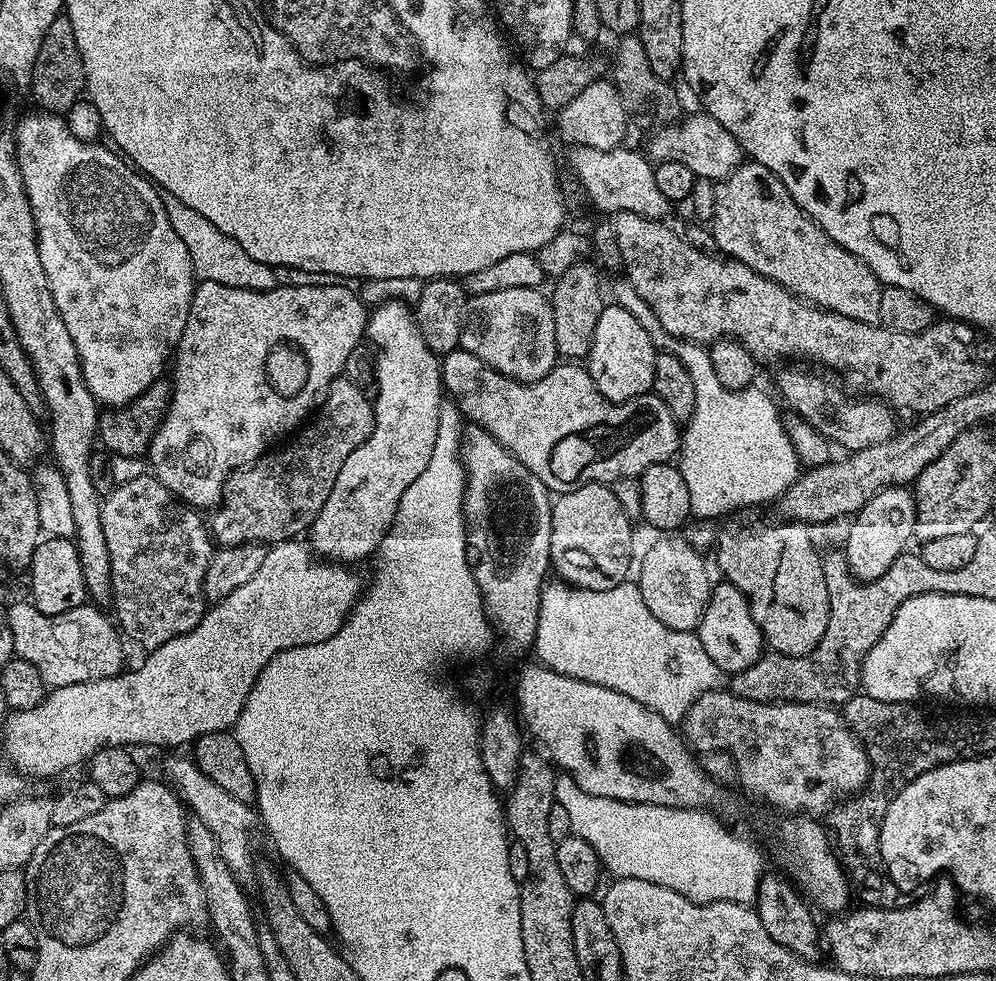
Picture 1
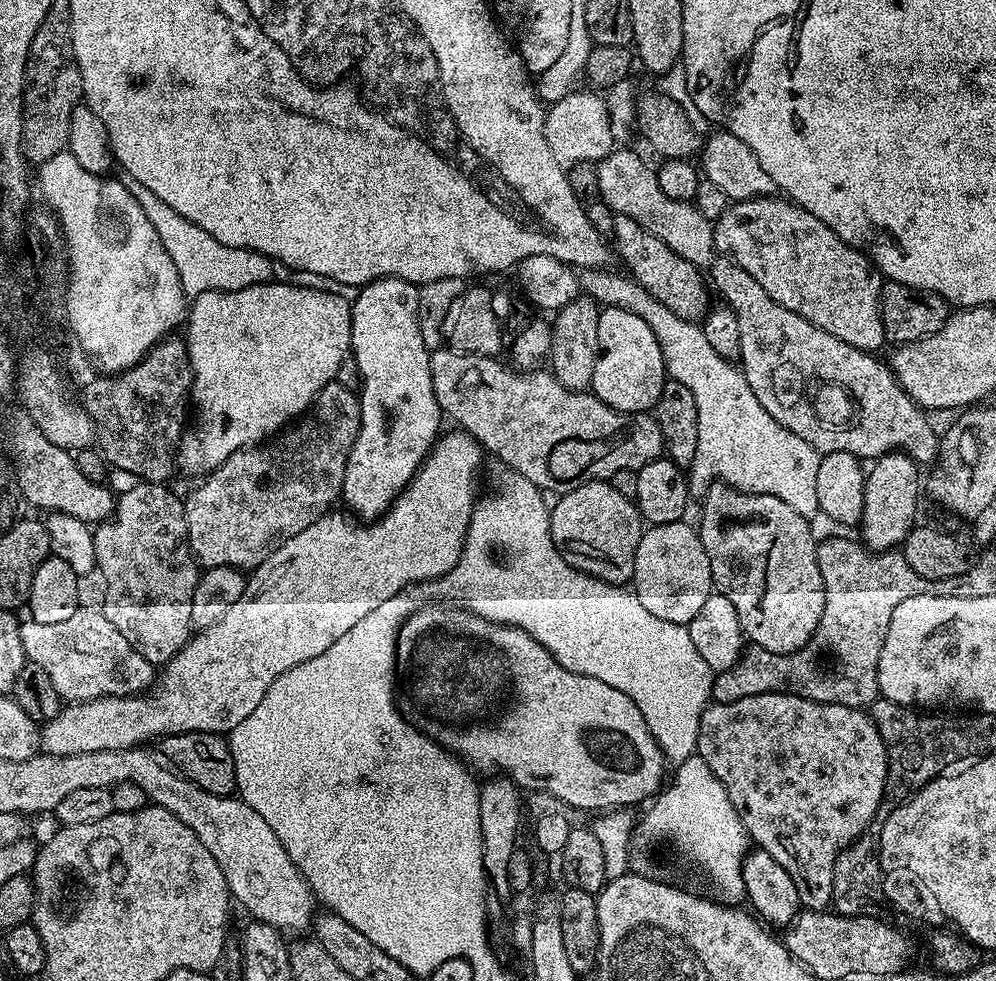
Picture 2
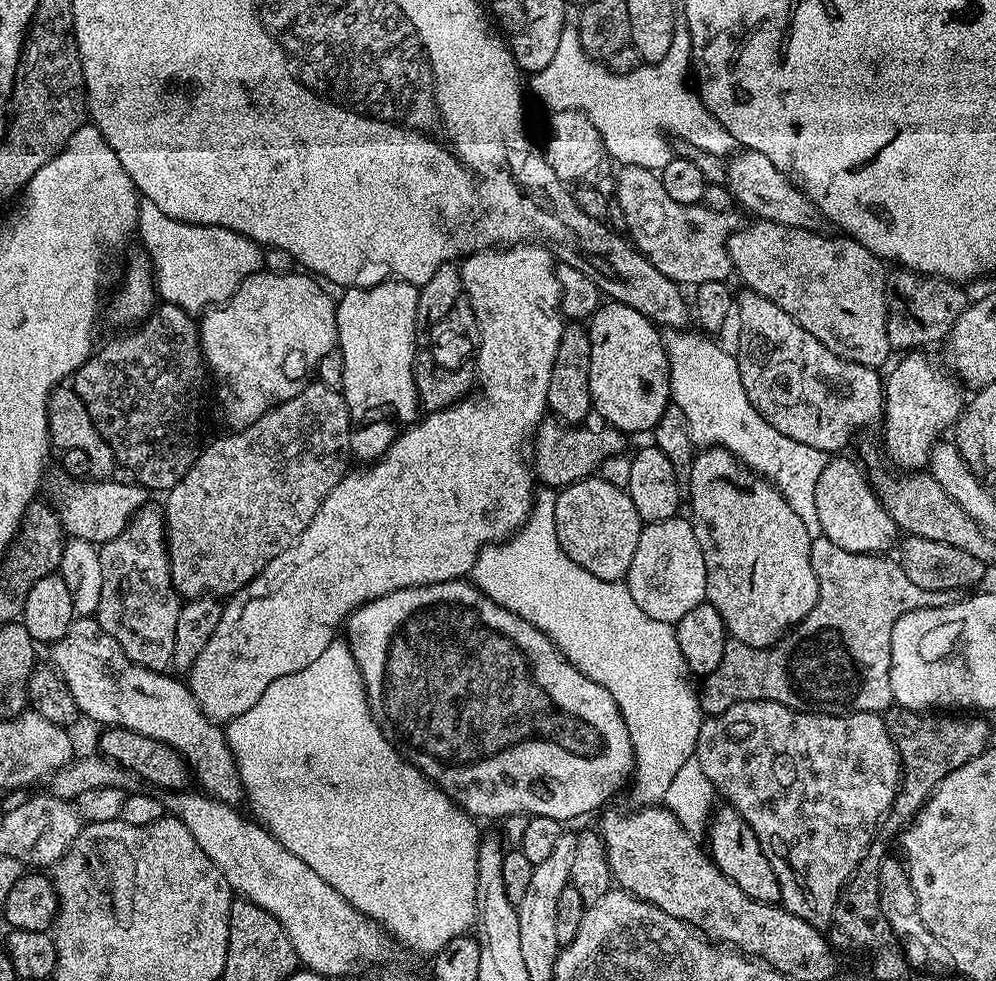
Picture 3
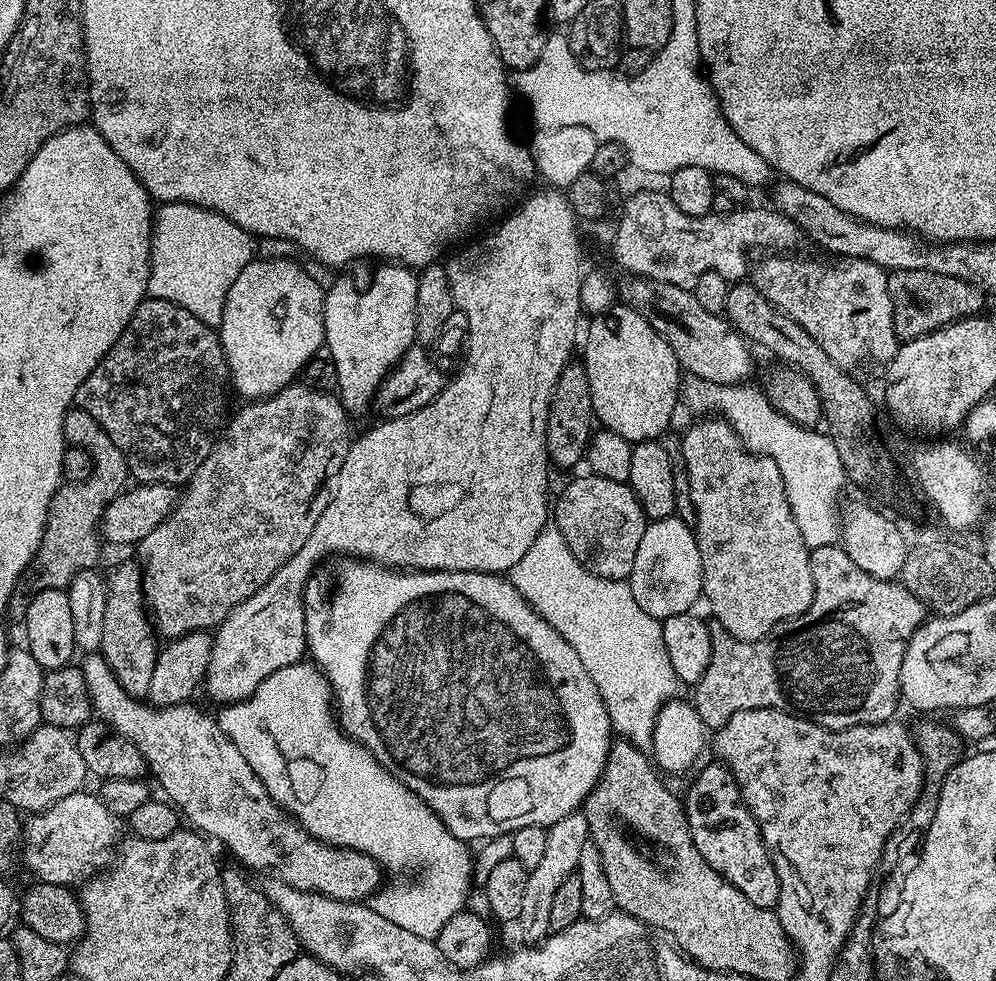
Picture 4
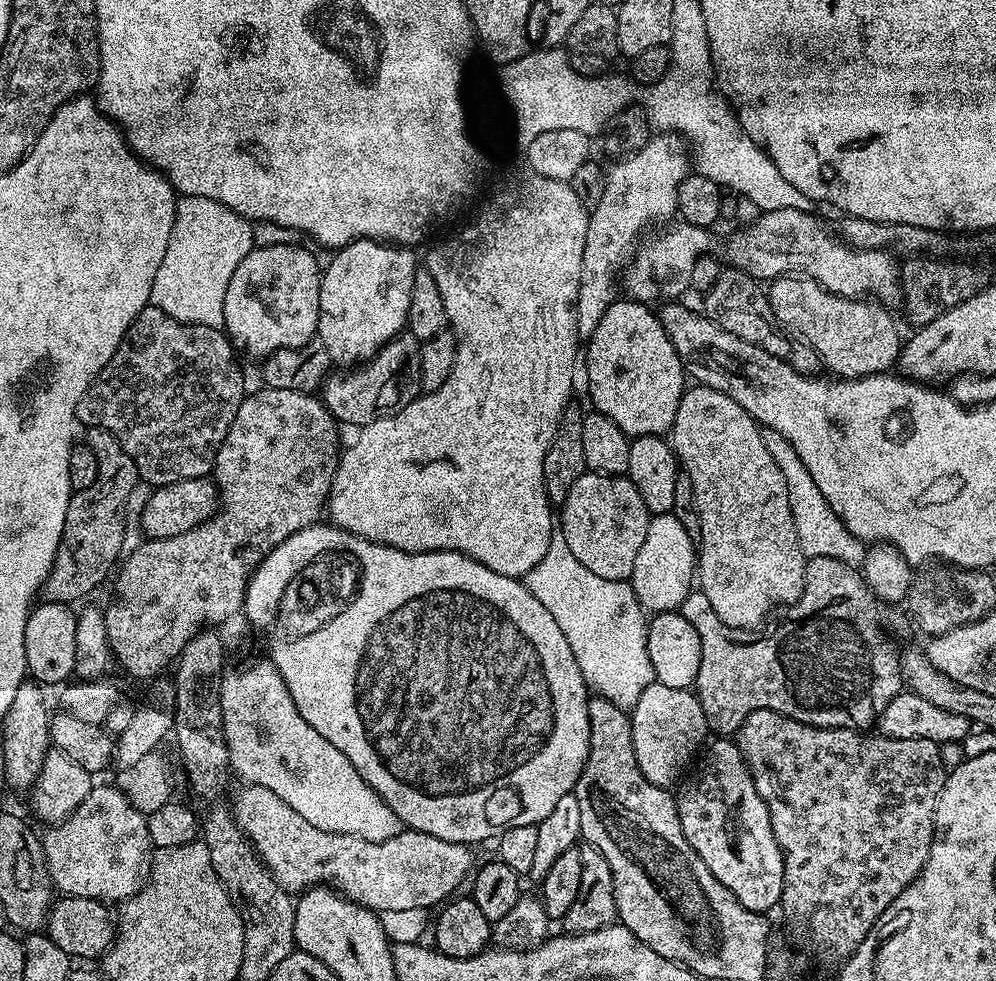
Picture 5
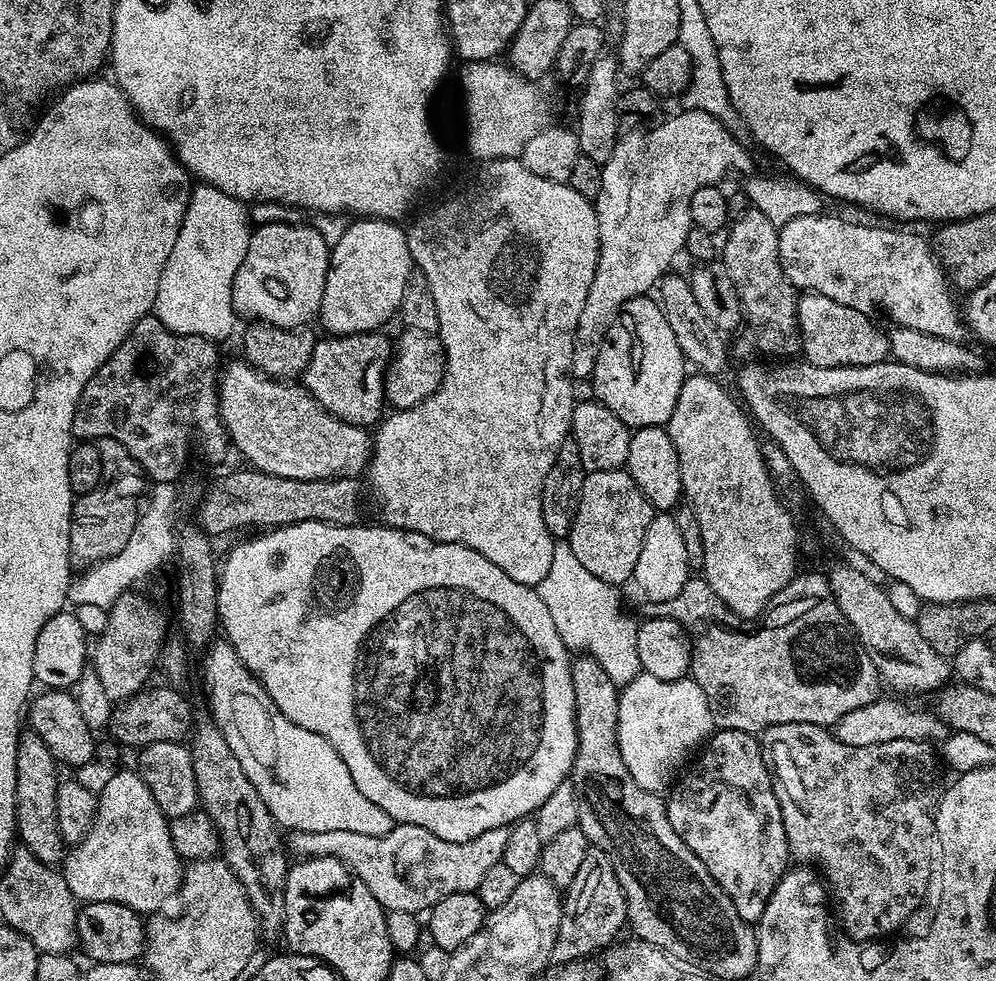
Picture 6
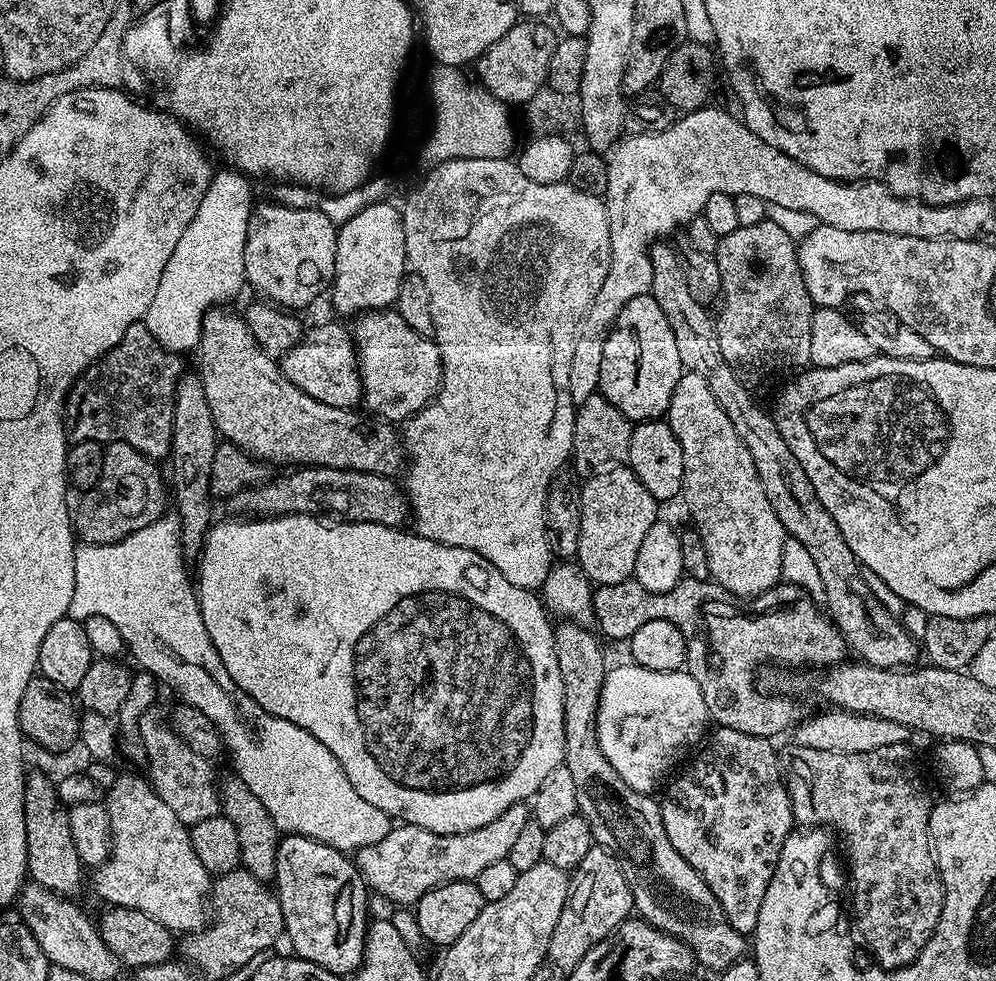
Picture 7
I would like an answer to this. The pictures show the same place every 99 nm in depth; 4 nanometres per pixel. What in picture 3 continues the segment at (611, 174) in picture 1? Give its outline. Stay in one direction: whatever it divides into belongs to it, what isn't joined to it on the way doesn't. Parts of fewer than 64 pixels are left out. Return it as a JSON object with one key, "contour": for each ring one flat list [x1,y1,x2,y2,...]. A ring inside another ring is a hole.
{"contour":[[621,167,615,182,614,204,624,215,624,228,631,243,662,270,666,278,681,286,695,286,715,280,727,281,728,275,733,275,728,240,742,224,735,211,715,212,705,208,703,203,674,202,674,198,666,194,659,175,650,168]]}

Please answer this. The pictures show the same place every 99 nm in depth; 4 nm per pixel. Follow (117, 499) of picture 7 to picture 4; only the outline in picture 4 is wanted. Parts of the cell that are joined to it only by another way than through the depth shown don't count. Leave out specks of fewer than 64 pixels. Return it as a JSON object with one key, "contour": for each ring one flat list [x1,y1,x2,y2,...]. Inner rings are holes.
{"contour":[[71,407,62,422,65,441,73,448,85,448,90,454,93,462,93,470,90,478,79,482,64,482,54,494,54,498,48,507,46,526,42,534,42,542,34,554,28,569,21,574,12,597,8,599,7,615,13,616,16,622,23,621,28,601,36,593,42,590,67,589,78,573,85,570,92,570,97,567,100,560,100,544,102,545,102,533,100,530,100,519,104,517,104,511,108,503,125,491,130,480,128,463,110,442,110,434,86,414,86,410,78,407]]}

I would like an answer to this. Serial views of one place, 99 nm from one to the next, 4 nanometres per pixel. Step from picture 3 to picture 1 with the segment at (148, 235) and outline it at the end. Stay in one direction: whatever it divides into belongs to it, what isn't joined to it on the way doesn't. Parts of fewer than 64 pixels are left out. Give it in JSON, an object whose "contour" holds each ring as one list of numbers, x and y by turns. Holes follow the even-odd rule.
{"contour":[[164,192,162,195,162,206,166,206,166,218,170,218,170,226,174,226,174,234,182,238,186,245,186,251,190,253,192,270,197,281,222,282,222,286,234,286,242,290,254,290,255,292,268,292,277,287,277,269,271,264,258,262,258,258,250,258,234,238,222,234,218,226,214,226,198,210,190,210,186,202,178,202,174,194]]}

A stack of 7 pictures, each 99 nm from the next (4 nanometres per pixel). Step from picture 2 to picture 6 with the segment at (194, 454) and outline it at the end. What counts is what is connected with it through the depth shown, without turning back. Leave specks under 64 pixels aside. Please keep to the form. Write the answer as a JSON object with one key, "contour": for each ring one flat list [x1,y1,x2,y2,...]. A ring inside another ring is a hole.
{"contour":[[264,224,261,228,253,227,246,258,242,258,238,274,234,274,232,305,241,317,249,316,249,321,264,321,274,327,299,329,315,321,322,306,329,255,329,241,324,241,323,234,316,228,307,228,304,224]]}

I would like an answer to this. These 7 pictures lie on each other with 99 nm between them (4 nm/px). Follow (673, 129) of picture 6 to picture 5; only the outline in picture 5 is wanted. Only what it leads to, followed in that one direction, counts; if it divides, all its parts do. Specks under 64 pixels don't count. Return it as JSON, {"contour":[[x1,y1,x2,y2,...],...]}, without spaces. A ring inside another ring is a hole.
{"contour":[[656,134,649,139,648,144,632,155,617,159,612,166,604,181,602,199,598,202,598,206,591,208,588,213,586,250,582,250,582,278,576,299,576,335,580,338,587,338,594,334,602,314,606,314,613,300,617,299,618,277,641,243,640,235,651,224,656,224,659,220,671,221,677,215,678,186,690,174,690,156,685,145,675,135]]}

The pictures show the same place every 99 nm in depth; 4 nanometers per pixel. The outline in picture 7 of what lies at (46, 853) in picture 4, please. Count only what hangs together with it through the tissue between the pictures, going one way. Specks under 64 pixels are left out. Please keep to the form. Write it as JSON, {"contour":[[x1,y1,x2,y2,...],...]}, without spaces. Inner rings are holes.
{"contour":[[120,776,108,792,112,852,108,861,95,869,96,892,108,906,142,910,142,914,150,914,174,934,195,933,205,927,210,916,210,873,202,866,198,854,194,854,186,825,158,798,151,780,140,776]]}

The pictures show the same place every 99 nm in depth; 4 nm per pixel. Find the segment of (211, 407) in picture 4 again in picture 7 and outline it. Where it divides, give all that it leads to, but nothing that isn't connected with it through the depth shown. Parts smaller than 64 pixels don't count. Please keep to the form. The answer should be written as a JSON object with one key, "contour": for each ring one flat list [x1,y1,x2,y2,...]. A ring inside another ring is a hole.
{"contour":[[142,322,132,324,122,334,122,342,102,357,95,370,82,373,68,391,64,427,69,441,96,440,105,446,126,442,153,462,165,459,172,451,176,387,186,372,180,360,177,353,163,348]]}

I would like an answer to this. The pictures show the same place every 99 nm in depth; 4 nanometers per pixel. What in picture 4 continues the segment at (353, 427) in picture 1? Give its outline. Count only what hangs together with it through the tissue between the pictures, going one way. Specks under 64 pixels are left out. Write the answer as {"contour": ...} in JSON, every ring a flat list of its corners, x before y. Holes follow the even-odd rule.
{"contour":[[293,382,280,392,275,392,272,396,265,396,263,400,245,403,243,405,245,408,233,420,231,417,227,421,226,427,219,433,216,445,210,450,206,462,202,462,202,466,198,466,192,479,179,493,176,507,172,509,171,514,158,526,154,526,154,530,150,530,150,534,146,534,146,538,140,541,138,551,141,552,141,556,138,559,138,565,143,577,144,599,150,609,155,631,161,637,164,635,164,638,168,640,176,640,179,636,188,635,189,632,203,632,219,626,239,604,246,602,246,598,250,598,258,590,262,590,262,586,266,586,266,582,270,582,273,574,289,558,298,554,298,550,302,550,302,546,306,546,306,538,310,538,310,530,314,530,314,522,318,522,322,510,326,510,328,500,320,495,323,494,324,487,326,487,326,492,330,482,335,481,338,470,342,470,342,462,346,462,350,443,350,435,348,436,350,416,344,411,344,405,331,391,320,391,307,383,304,383,305,385,300,383]]}

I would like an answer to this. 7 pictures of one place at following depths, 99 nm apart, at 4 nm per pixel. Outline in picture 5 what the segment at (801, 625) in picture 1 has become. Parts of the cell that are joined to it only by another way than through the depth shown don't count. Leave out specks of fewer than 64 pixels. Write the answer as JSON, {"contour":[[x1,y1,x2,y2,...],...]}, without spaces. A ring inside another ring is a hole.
{"contour":[[696,384,685,391,678,402,678,414,670,433,670,443,679,467,690,474,690,486,696,499,700,519,698,541,698,588,710,598,710,606,722,622,731,628,759,629,770,613,786,604,793,604,804,589,806,557,795,532,786,478,778,470,778,462,766,450,764,432,755,418,734,398,722,390]]}

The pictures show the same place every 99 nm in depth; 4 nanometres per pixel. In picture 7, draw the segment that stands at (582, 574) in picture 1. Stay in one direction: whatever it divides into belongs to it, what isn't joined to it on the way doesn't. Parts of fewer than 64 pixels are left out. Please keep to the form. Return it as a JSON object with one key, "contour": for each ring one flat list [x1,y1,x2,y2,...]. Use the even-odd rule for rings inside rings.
{"contour":[[609,466,593,472,583,481,580,489,580,537,575,559,578,567,593,585,617,584,633,579,634,561,638,559,638,549,646,539,650,526,658,519,658,502,638,482,631,468]]}

